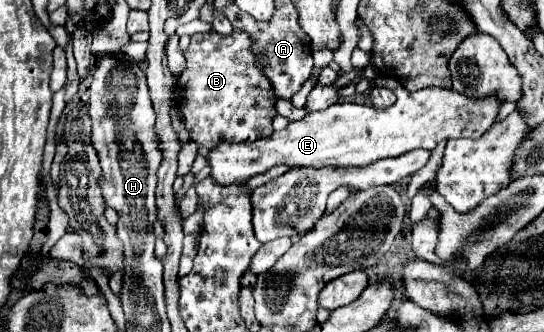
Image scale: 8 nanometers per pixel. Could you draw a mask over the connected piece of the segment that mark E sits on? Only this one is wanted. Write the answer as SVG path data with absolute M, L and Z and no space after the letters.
M385 78L383 86L391 86L393 94L397 96L397 102L391 108L385 110L375 110L373 106L367 104L353 104L353 102L339 102L329 106L323 112L311 112L299 122L291 122L285 130L273 132L267 138L259 138L253 144L227 144L221 142L215 150L211 150L209 156L209 166L211 166L211 176L215 182L229 186L241 180L249 180L257 174L263 174L265 170L287 164L287 166L311 166L311 168L323 168L323 166L369 166L381 158L391 158L391 156L401 156L405 152L411 152L415 148L425 148L433 150L439 142L451 140L451 138L479 138L483 132L491 128L495 122L497 110L501 102L495 96L489 96L485 100L475 100L465 94L457 94L453 90L443 90L443 88L423 88L417 92L407 92L397 80Z

